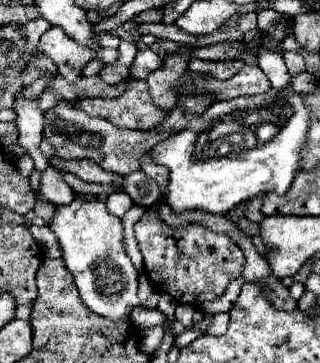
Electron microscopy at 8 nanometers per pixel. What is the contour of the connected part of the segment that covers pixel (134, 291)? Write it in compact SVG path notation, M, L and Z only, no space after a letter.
M76 198L72 204L56 208L50 228L60 240L62 260L74 276L82 302L112 322L130 322L130 312L138 306L138 272L126 256L120 218L108 214L100 200Z

